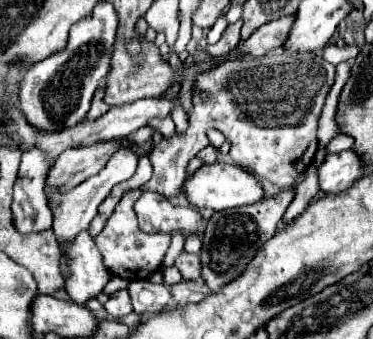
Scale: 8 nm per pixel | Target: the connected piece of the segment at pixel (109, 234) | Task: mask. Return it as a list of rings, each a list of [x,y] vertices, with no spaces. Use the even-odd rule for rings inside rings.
[[[135,189],[135,191],[129,191],[123,195],[123,199],[117,203],[113,215],[107,219],[103,231],[95,237],[97,247],[103,255],[105,267],[111,269],[113,275],[125,277],[129,281],[147,279],[149,273],[157,271],[161,267],[161,261],[163,261],[163,257],[169,249],[169,243],[171,243],[171,237],[165,237],[165,233],[159,233],[157,237],[141,233],[141,229],[137,225],[137,215],[133,213],[133,201],[135,201],[137,193],[141,193],[141,191]]]

